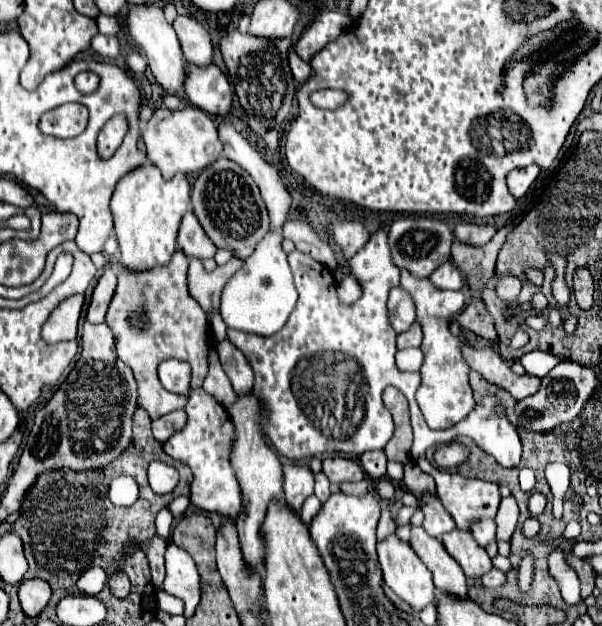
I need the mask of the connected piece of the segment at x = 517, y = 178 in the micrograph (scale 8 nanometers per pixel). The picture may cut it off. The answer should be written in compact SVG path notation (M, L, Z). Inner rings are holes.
M528 165L528 167L524 167L524 169L514 169L514 171L510 171L510 173L506 175L506 183L508 183L510 193L512 193L516 199L520 199L520 197L528 191L528 187L534 183L534 179L538 177L538 173L540 173L540 169L538 169L536 165Z

